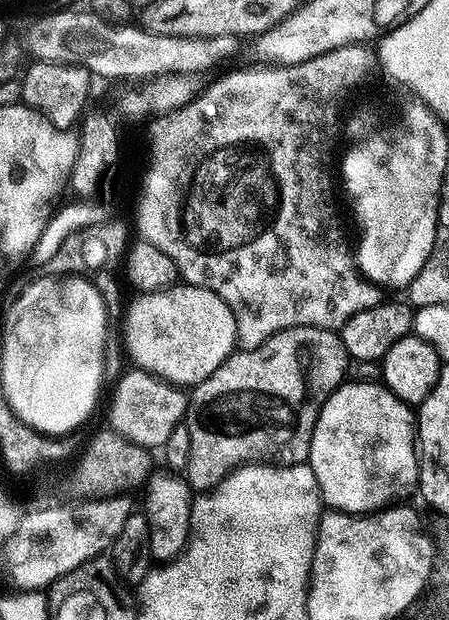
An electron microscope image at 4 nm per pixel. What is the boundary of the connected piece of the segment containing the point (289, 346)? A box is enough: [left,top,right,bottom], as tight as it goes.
[186,326,350,491]

